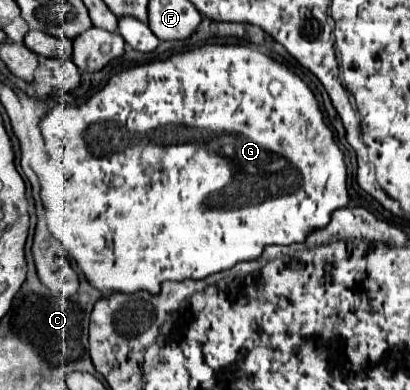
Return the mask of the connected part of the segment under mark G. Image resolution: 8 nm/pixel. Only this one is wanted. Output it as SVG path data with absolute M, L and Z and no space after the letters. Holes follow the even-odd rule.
M201 45L189 51L173 53L167 59L155 59L145 65L135 65L113 75L103 89L89 97L89 101L75 107L58 103L43 119L32 118L23 117L29 139L29 149L25 153L29 169L35 171L37 195L41 197L43 207L43 213L37 213L35 203L37 225L32 254L65 255L69 265L71 261L75 261L89 285L95 287L103 297L111 297L113 293L139 291L157 295L163 281L205 279L209 275L231 269L239 261L259 259L267 245L303 243L309 233L327 227L327 221L331 221L333 211L349 207L347 165L343 159L343 151L338 147L334 133L327 125L313 91L291 69L263 55L259 49L251 45ZM275 179L279 179L279 185L283 187L281 193L275 193L273 189Z

